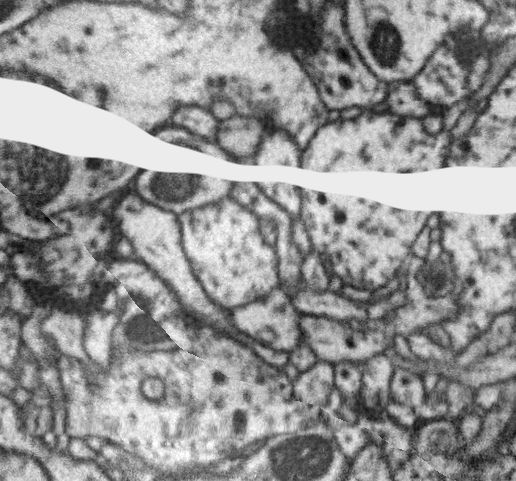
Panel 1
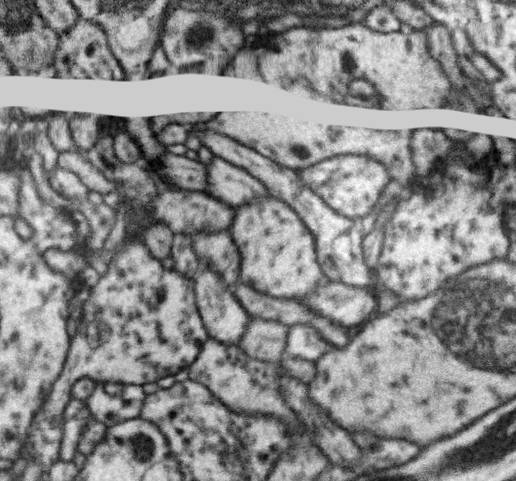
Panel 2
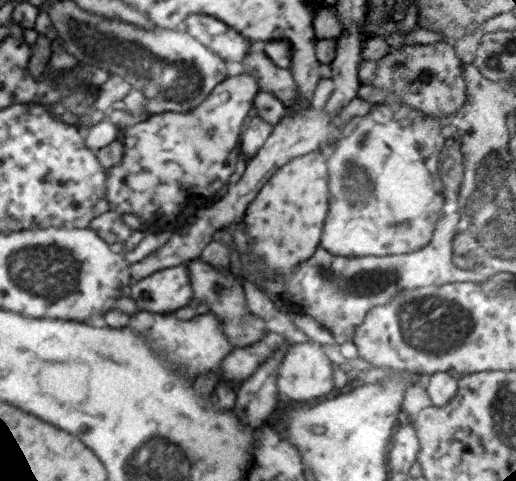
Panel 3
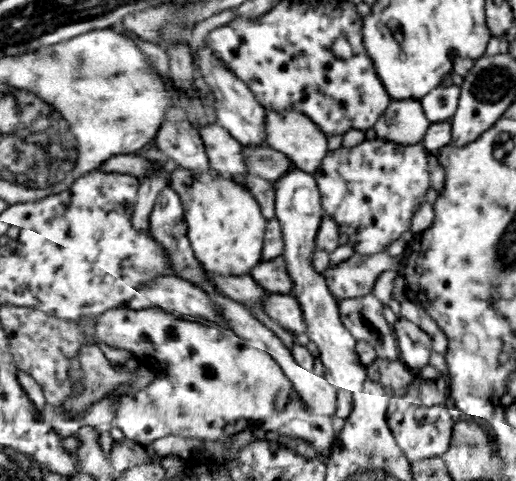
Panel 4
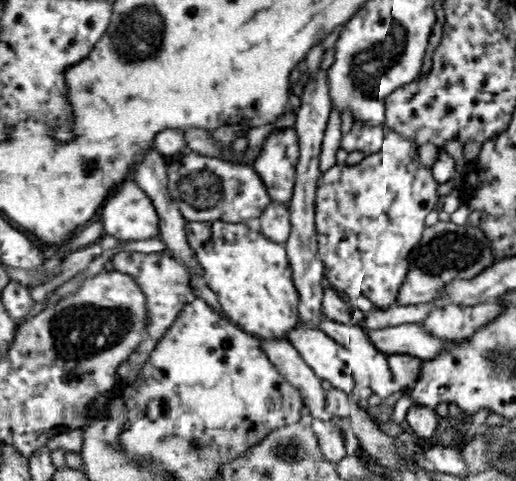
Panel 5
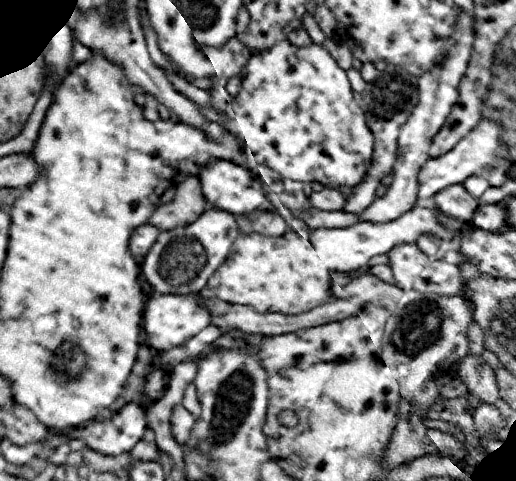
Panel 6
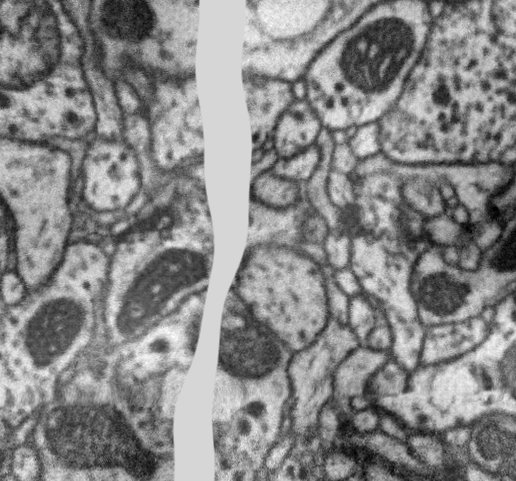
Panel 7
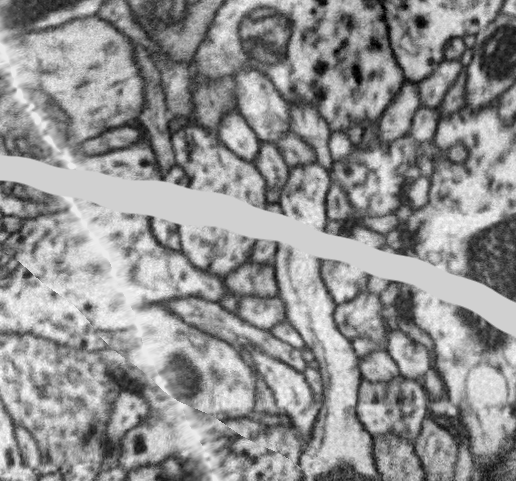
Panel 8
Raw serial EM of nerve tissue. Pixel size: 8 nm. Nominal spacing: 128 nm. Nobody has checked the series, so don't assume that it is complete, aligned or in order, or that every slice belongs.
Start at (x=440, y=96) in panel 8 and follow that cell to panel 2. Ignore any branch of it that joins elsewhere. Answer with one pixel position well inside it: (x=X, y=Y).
(x=75, y=417)

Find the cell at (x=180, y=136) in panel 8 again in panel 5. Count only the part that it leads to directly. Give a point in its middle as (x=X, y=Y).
(x=253, y=276)

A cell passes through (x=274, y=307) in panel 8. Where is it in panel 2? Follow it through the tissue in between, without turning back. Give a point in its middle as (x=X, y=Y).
(x=181, y=171)

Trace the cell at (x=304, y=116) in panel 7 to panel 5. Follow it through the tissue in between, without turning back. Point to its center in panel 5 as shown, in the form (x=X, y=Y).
(x=277, y=162)

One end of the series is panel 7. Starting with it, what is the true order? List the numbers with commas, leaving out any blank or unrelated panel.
7, 3, 5, 6, 1, 2, 4, 8

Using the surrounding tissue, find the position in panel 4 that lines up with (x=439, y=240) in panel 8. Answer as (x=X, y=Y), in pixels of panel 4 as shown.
(x=436, y=259)

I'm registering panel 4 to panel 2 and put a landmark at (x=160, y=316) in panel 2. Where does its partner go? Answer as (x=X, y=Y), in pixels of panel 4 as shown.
(x=349, y=201)

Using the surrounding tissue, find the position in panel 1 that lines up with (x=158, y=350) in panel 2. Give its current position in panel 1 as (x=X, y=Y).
(x=357, y=149)

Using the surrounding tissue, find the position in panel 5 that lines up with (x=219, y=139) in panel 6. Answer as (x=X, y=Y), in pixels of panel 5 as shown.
(x=314, y=141)

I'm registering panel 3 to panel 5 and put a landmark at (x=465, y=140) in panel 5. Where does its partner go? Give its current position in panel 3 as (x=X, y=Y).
(x=60, y=136)

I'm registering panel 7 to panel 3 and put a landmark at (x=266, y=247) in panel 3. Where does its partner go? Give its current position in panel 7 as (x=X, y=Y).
(x=263, y=244)

